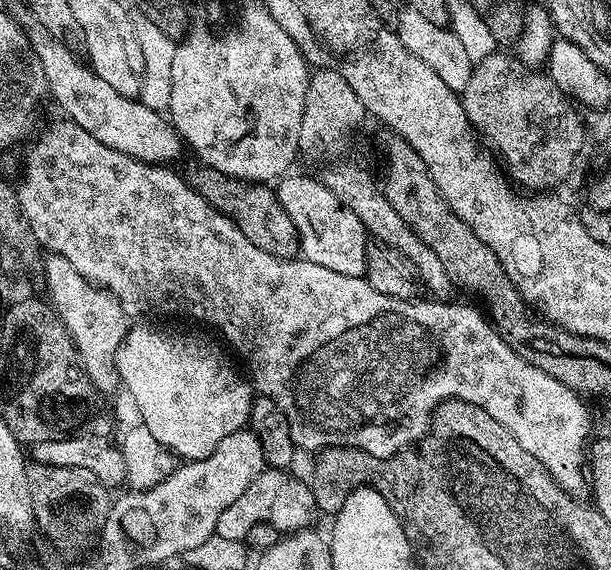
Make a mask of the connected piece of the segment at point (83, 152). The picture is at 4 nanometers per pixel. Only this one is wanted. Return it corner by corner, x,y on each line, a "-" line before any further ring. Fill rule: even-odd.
62,119
59,125
54,125
39,135
38,142
26,153
26,162
22,165
22,182
17,182
16,188
20,211
24,211
24,219
28,227
32,227
32,235
36,235
43,250
64,255
64,259
68,259
68,263
72,263
72,267
76,267
76,271
84,275
84,279
109,291
120,303
127,318
138,319
134,317
141,313
179,313
182,317
195,317
214,329
222,329
227,343
242,356
242,361
246,364
245,372
253,392
276,403
276,407
284,415
290,438
299,450
317,451
328,445
347,445
373,457
390,457
398,450
413,446
427,436
430,415
434,408
441,401
449,401
455,397
461,401
476,403
481,409
488,411
488,415
492,415
496,423
505,427
516,439
516,443
520,443
520,447
524,447
528,455
535,457
550,472
554,482
567,493
578,495
582,488
587,488
588,442
592,437
587,402
573,389
564,387
560,379
552,379
552,375
540,371
540,367
532,367
523,357
516,355
516,351
508,347
508,343
487,320
481,308
478,310
470,305
453,305
453,300
450,299
396,299
392,295
380,295
376,287
368,284
365,276
340,275
340,271
328,271
328,267
320,267
320,263
268,255
268,251
260,251
260,247
244,239
244,233
230,219
216,211
216,207
208,204
183,178
181,181
170,167
138,161
128,154
105,146
69,119

